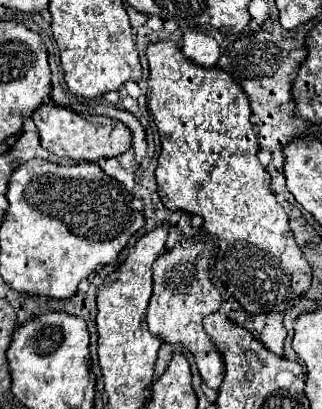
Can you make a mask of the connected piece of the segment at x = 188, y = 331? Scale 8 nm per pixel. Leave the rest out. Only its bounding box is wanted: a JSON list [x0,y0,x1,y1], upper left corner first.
[148,235,224,391]

